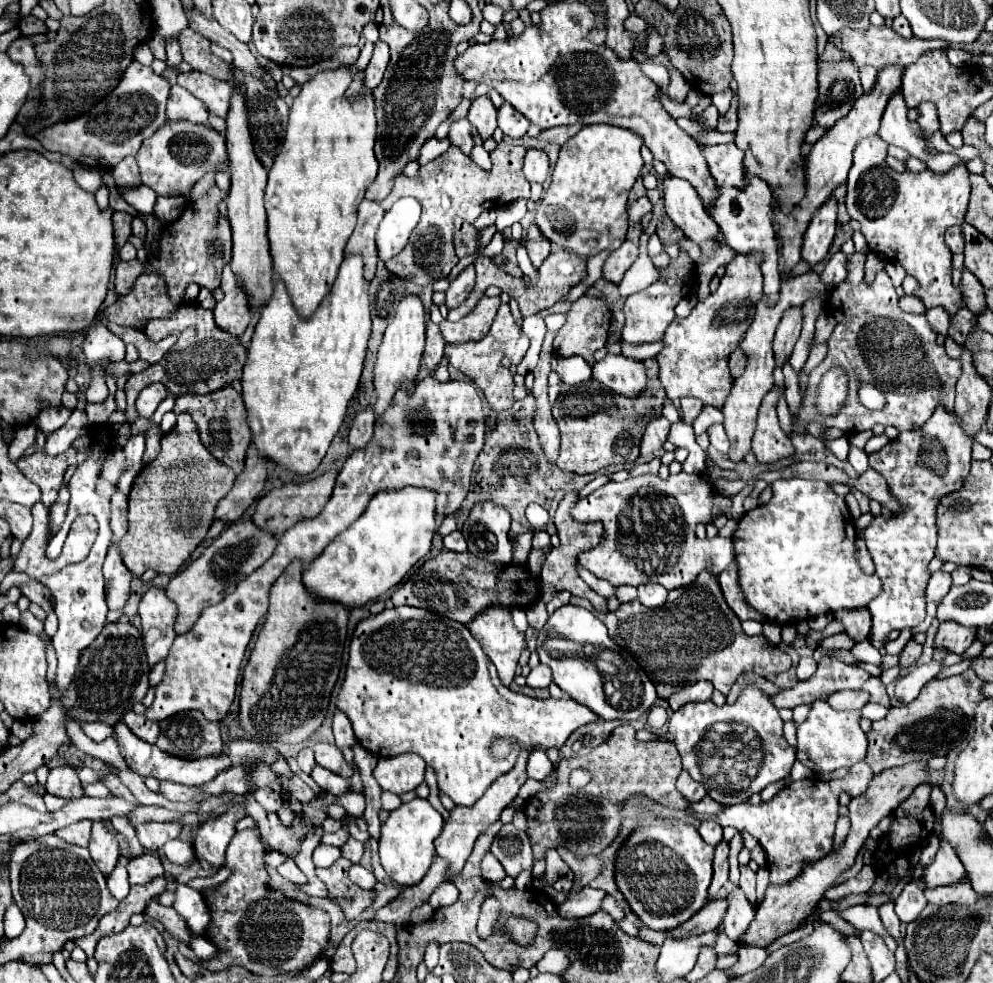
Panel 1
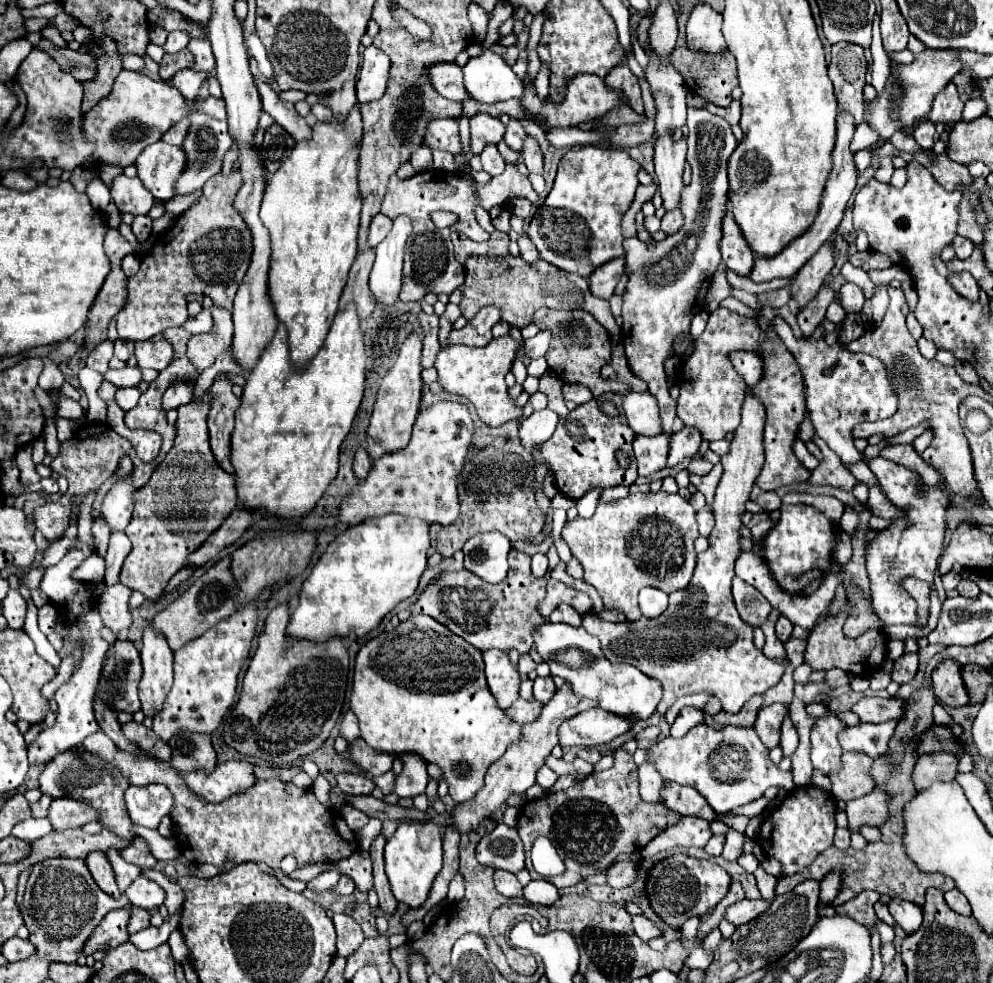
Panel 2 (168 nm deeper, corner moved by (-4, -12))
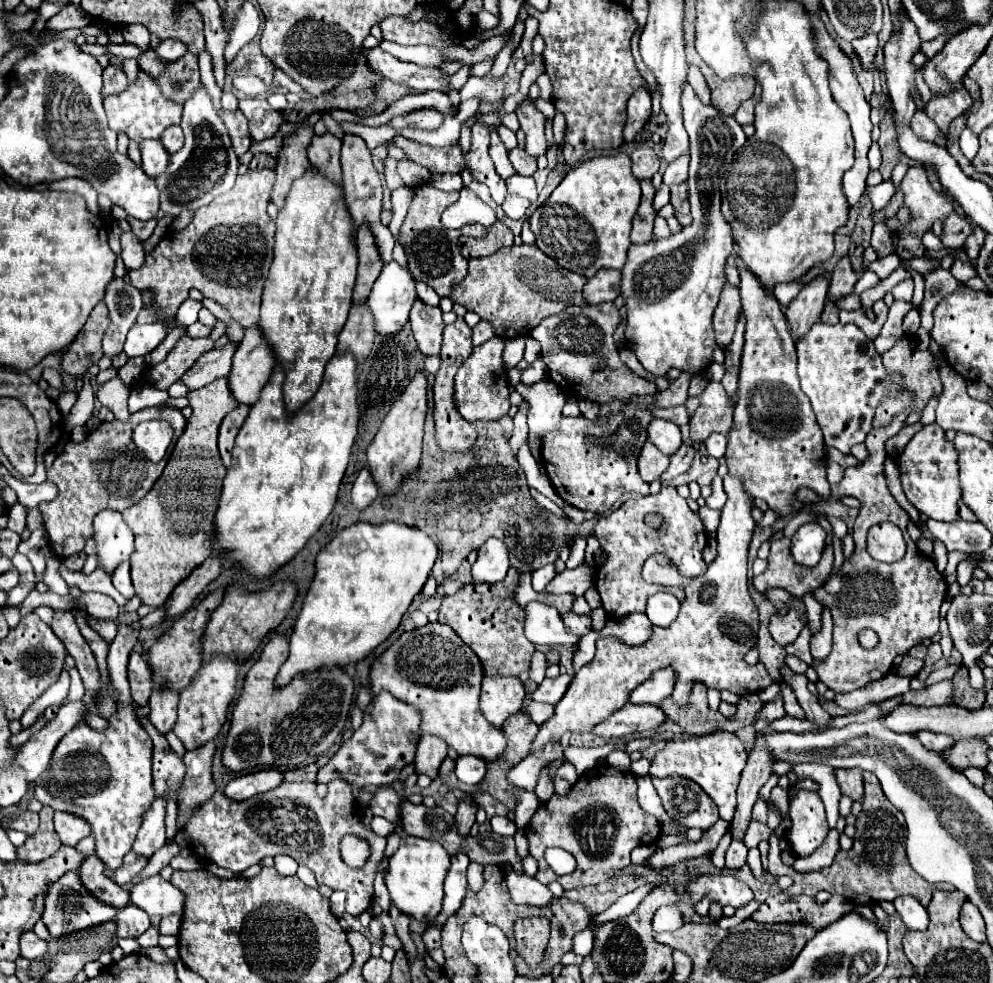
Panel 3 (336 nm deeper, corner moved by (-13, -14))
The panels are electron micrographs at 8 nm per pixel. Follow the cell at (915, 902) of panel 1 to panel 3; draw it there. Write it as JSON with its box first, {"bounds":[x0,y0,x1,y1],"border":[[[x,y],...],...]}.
{"bounds":[894,895,928,931],"border":[[[908,895],[898,897],[894,901],[894,905],[896,905],[896,911],[908,929],[924,931],[924,927],[928,927],[928,911],[914,897],[908,897]]]}

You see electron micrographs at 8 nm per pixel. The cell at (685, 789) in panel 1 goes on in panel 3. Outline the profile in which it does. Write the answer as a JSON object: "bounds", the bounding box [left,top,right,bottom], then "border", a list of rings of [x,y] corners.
{"bounds":[652,779,718,829],"border":[[[652,779],[666,813],[686,827],[710,829],[718,821],[716,803],[690,779]]]}

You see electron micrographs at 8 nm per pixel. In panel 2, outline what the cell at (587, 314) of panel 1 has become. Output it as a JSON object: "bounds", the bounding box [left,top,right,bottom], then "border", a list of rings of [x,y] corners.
{"bounds":[533,309,631,397],"border":[[[539,309],[533,315],[533,323],[541,331],[551,331],[553,339],[545,353],[545,361],[553,373],[565,383],[579,383],[591,389],[593,397],[599,397],[605,391],[629,393],[631,387],[619,379],[603,379],[601,369],[603,365],[611,363],[611,341],[607,329],[597,323],[597,319],[587,311],[553,311],[553,309]]]}

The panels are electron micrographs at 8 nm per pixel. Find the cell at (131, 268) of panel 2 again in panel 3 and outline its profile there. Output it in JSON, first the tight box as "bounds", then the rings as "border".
{"bounds":[122,233,144,271],"border":[[[122,233],[122,261],[128,271],[140,269],[144,265],[144,247],[142,241],[134,233]]]}

